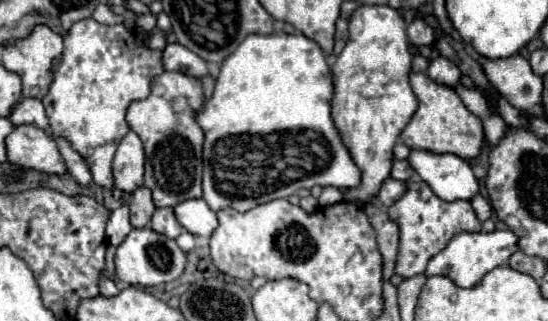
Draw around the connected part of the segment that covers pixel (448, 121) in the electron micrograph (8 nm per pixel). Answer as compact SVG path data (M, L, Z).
M411 72L411 88L419 100L419 108L413 114L411 122L401 132L401 140L413 148L413 150L429 150L435 154L455 154L463 160L477 158L483 144L483 124L481 118L467 110L467 106L461 102L461 98L455 94L453 88L435 84L425 72Z

